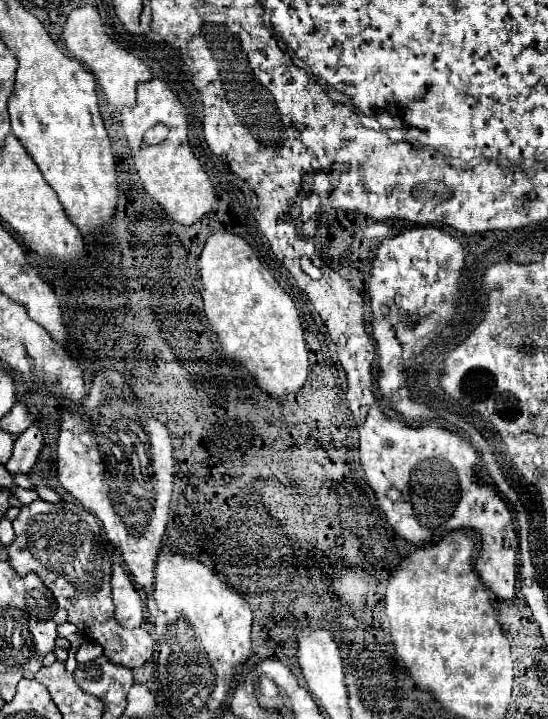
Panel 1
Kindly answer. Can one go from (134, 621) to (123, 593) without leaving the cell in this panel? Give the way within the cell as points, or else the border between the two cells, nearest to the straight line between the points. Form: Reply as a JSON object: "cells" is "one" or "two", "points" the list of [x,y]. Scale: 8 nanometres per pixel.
{"cells":"one","points":[[136,619]]}

